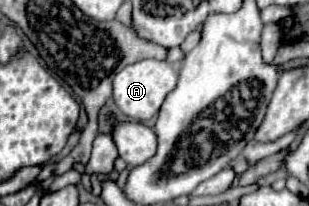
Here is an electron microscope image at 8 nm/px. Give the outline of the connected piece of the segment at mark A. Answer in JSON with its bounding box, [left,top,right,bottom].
[113,58,179,122]

